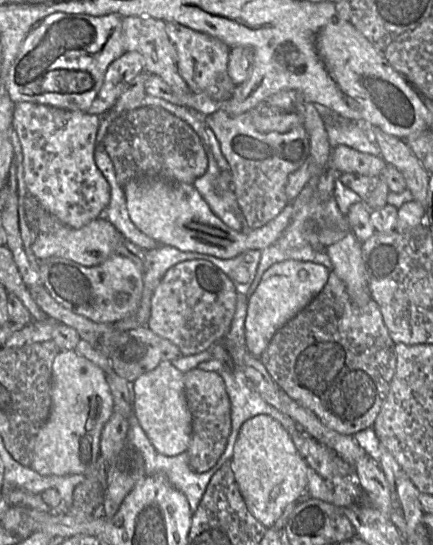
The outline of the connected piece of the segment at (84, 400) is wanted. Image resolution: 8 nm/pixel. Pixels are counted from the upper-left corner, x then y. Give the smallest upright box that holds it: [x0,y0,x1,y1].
[30,350,113,476]

